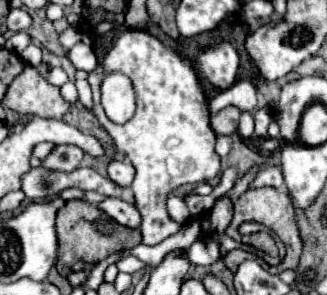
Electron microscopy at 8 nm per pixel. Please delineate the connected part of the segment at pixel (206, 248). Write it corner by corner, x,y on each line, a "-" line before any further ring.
202,238
196,240
186,254
188,260
192,260
194,264
202,264
202,266
210,266
216,260
220,260
220,244
214,238

